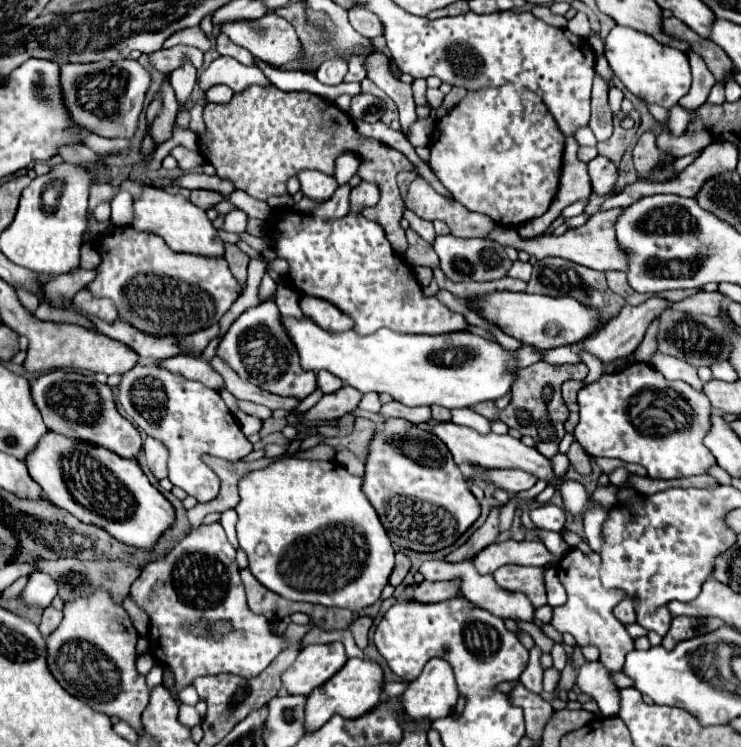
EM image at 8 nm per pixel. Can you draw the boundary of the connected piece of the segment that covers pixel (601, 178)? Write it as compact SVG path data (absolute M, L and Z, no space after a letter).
M597 155L593 161L589 161L587 167L589 167L589 177L591 177L593 193L599 195L599 197L611 195L613 189L615 189L617 177L619 177L617 175L617 167L609 159L605 159L601 155Z

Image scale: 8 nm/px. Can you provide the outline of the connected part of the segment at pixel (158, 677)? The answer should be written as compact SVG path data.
M156 663L150 672L145 676L146 683L150 689L162 684L163 681L163 667L161 664Z

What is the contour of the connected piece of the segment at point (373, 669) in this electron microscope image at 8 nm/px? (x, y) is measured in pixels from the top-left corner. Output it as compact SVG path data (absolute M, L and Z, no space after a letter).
M357 657L349 659L347 665L343 665L343 669L339 673L335 673L327 683L323 683L321 687L311 691L307 705L305 705L305 727L307 727L307 731L319 729L335 713L339 713L347 719L361 717L363 713L367 713L369 709L373 709L381 701L383 681L385 681L383 669L377 661L367 659L367 657L365 659L357 659Z

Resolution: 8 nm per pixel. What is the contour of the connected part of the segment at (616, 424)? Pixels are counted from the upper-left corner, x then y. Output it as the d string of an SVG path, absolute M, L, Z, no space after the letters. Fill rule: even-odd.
M633 363L617 373L603 373L599 381L585 385L577 393L581 419L575 427L575 437L591 457L617 457L629 463L639 463L647 469L651 479L675 479L707 473L715 463L715 457L705 447L703 439L711 429L711 401L703 391L693 389L685 381L669 381L647 363Z

